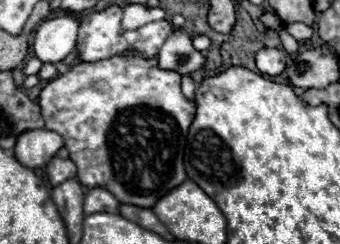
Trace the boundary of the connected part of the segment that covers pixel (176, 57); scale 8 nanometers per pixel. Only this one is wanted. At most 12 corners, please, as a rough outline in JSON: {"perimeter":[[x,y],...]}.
{"perimeter":[[174,31],[158,51],[162,69],[190,75],[204,55],[190,35]]}

